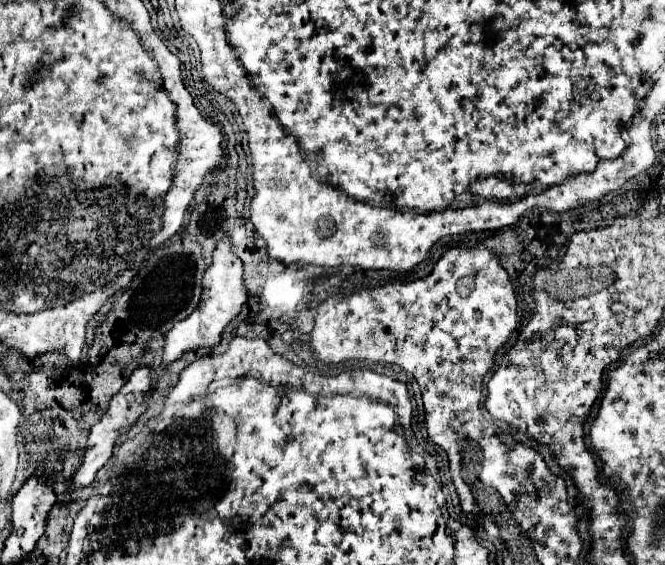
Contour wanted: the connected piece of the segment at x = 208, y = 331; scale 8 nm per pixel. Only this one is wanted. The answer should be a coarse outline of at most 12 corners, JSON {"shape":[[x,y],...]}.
{"shape":[[223,238],[195,312],[165,334],[167,368],[213,348],[247,300],[243,266]]}

